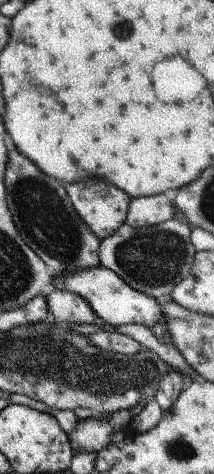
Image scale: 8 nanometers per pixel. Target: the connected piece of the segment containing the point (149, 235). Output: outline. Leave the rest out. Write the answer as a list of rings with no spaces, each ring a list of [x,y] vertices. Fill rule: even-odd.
[[[174,218],[143,228],[124,223],[109,237],[100,240],[98,260],[131,289],[161,301],[190,272],[195,250],[190,244],[189,232],[190,228],[184,221]]]

